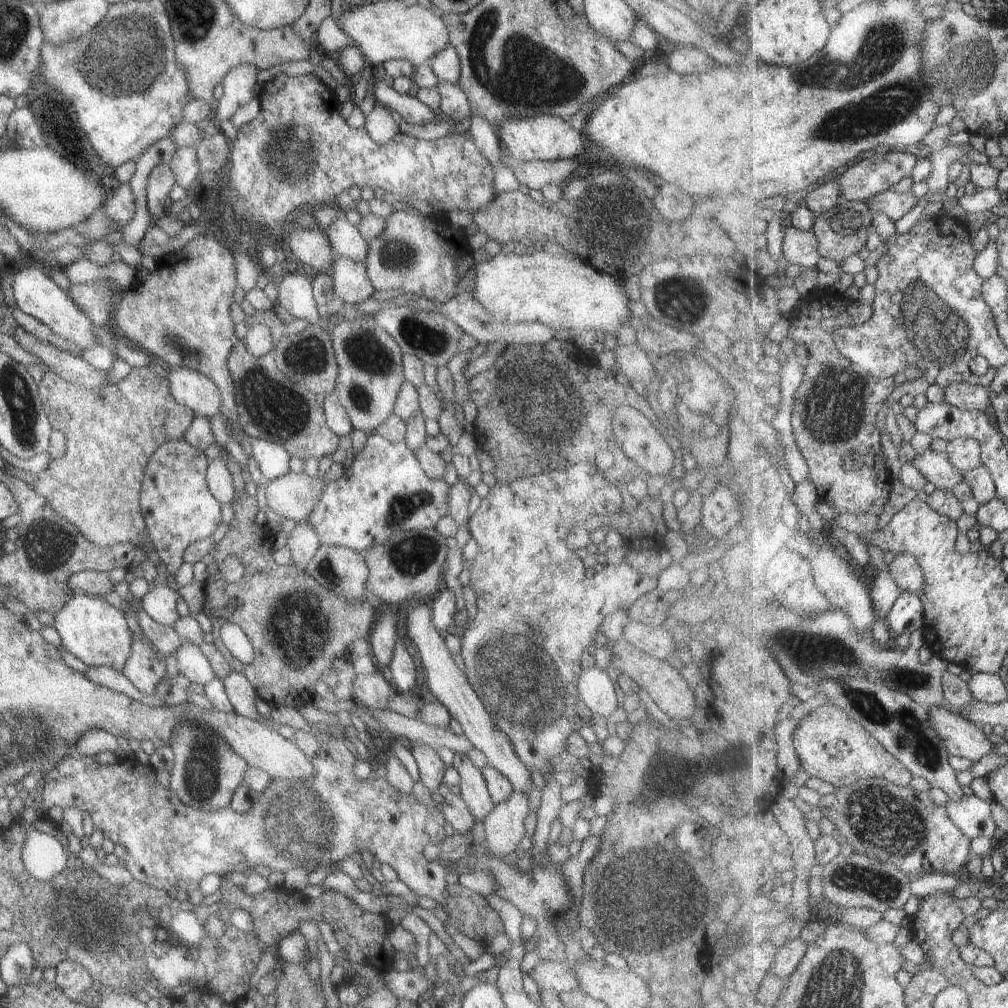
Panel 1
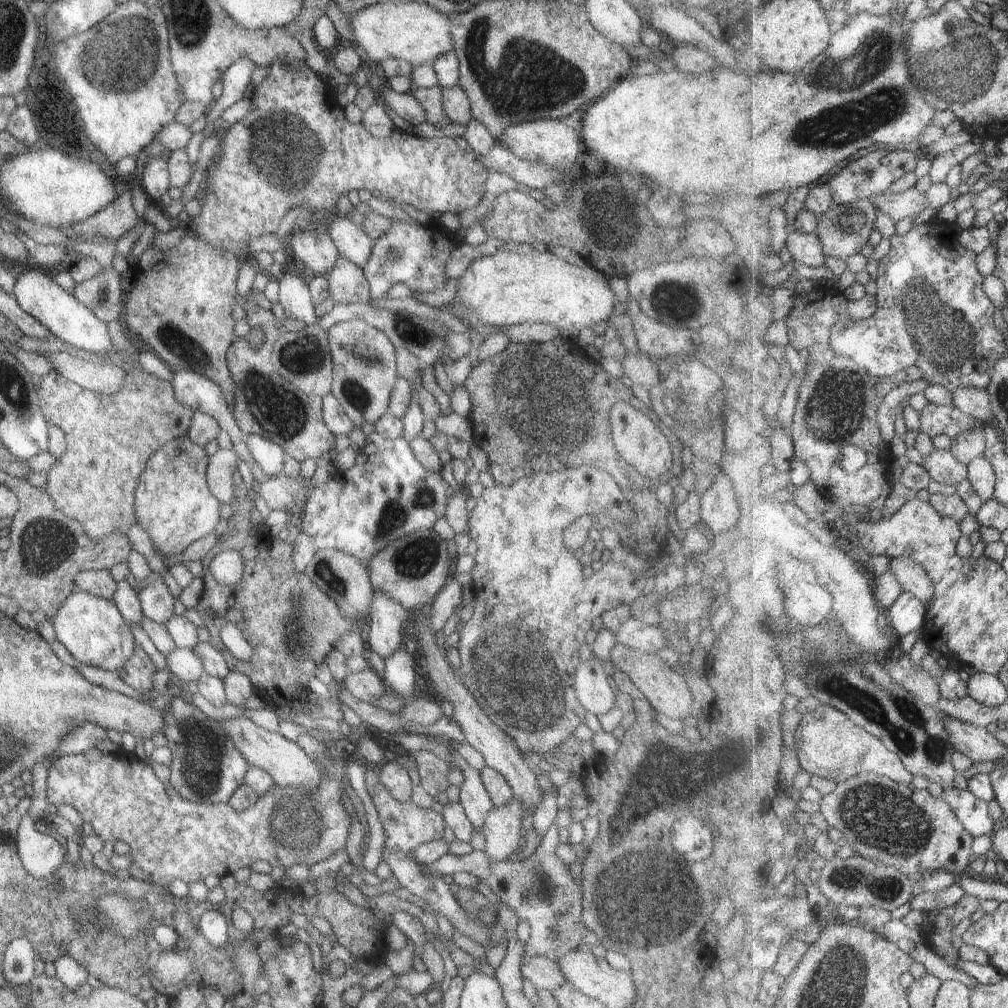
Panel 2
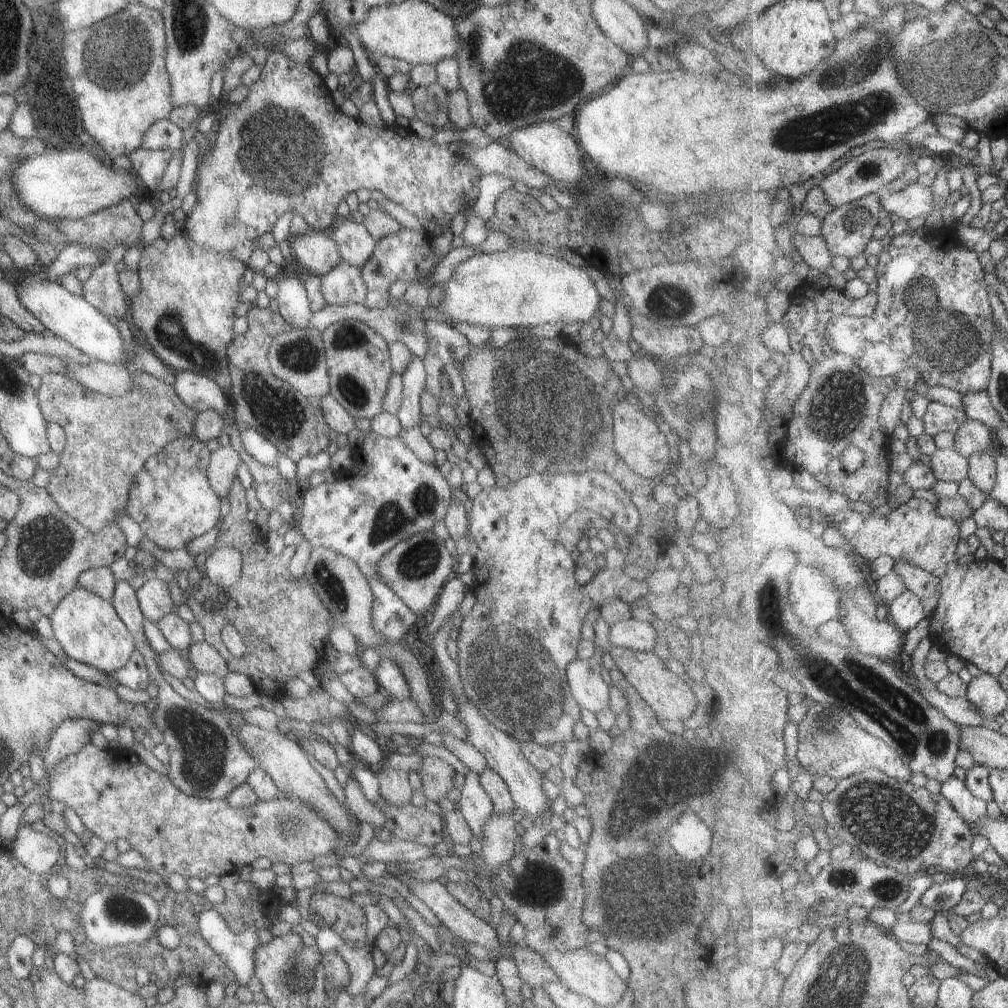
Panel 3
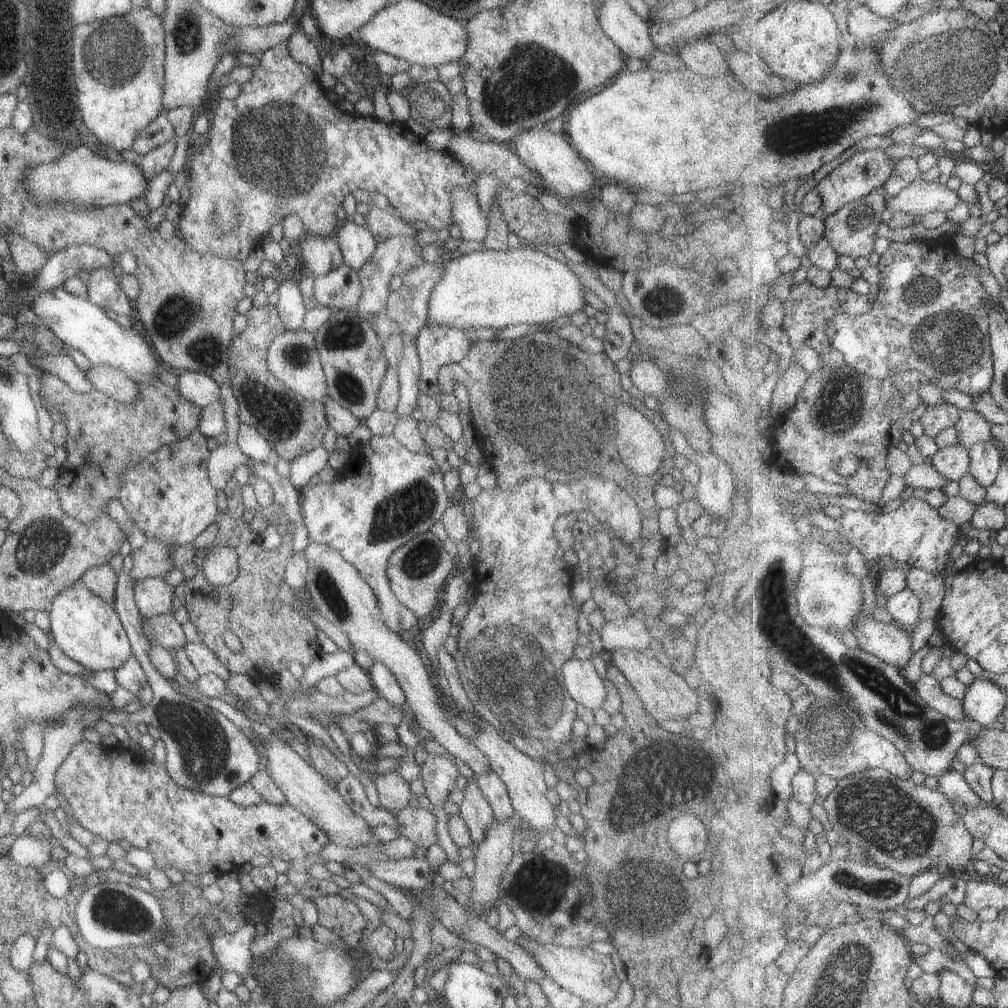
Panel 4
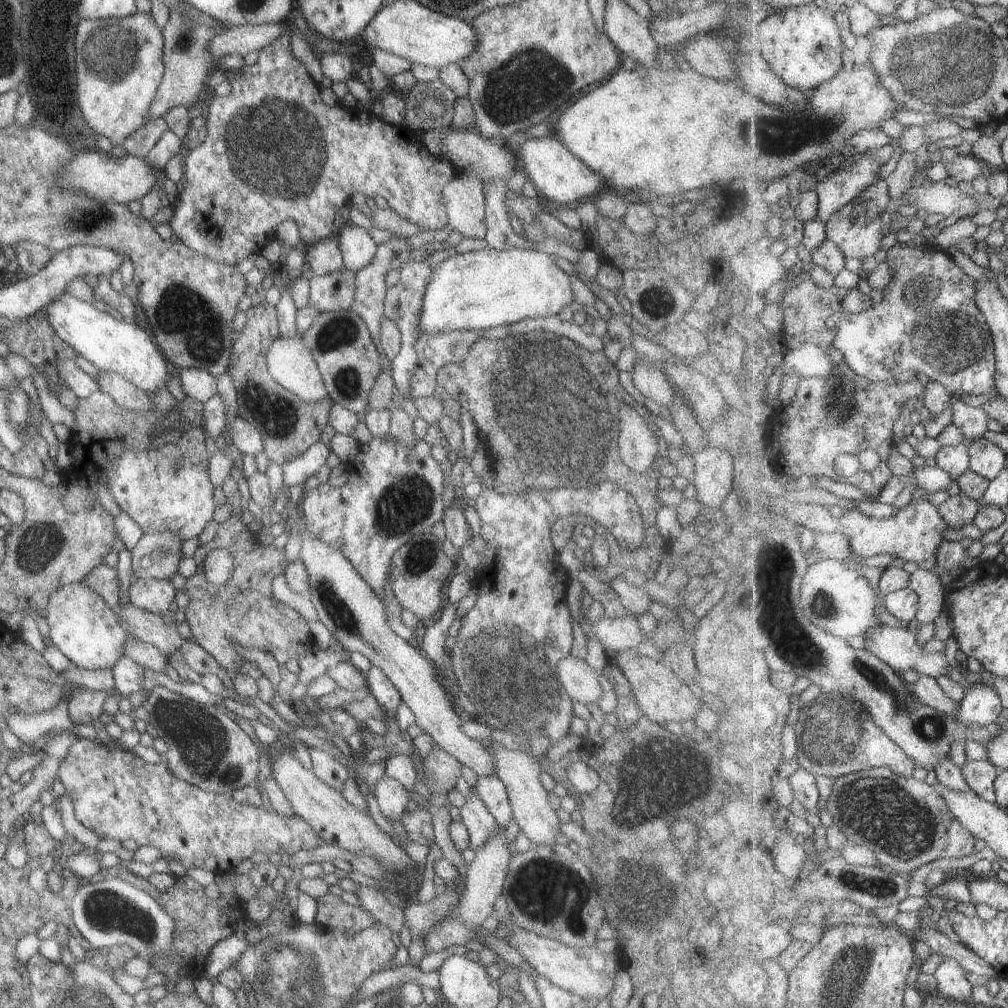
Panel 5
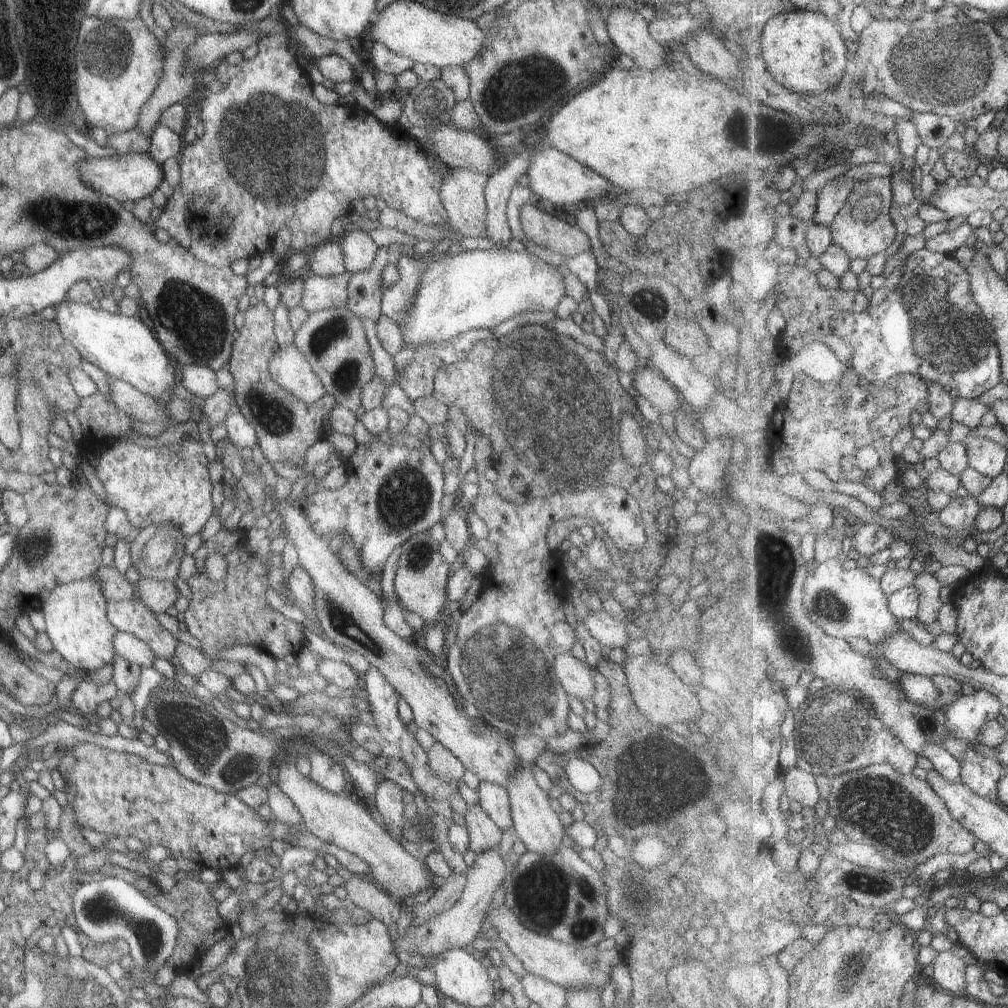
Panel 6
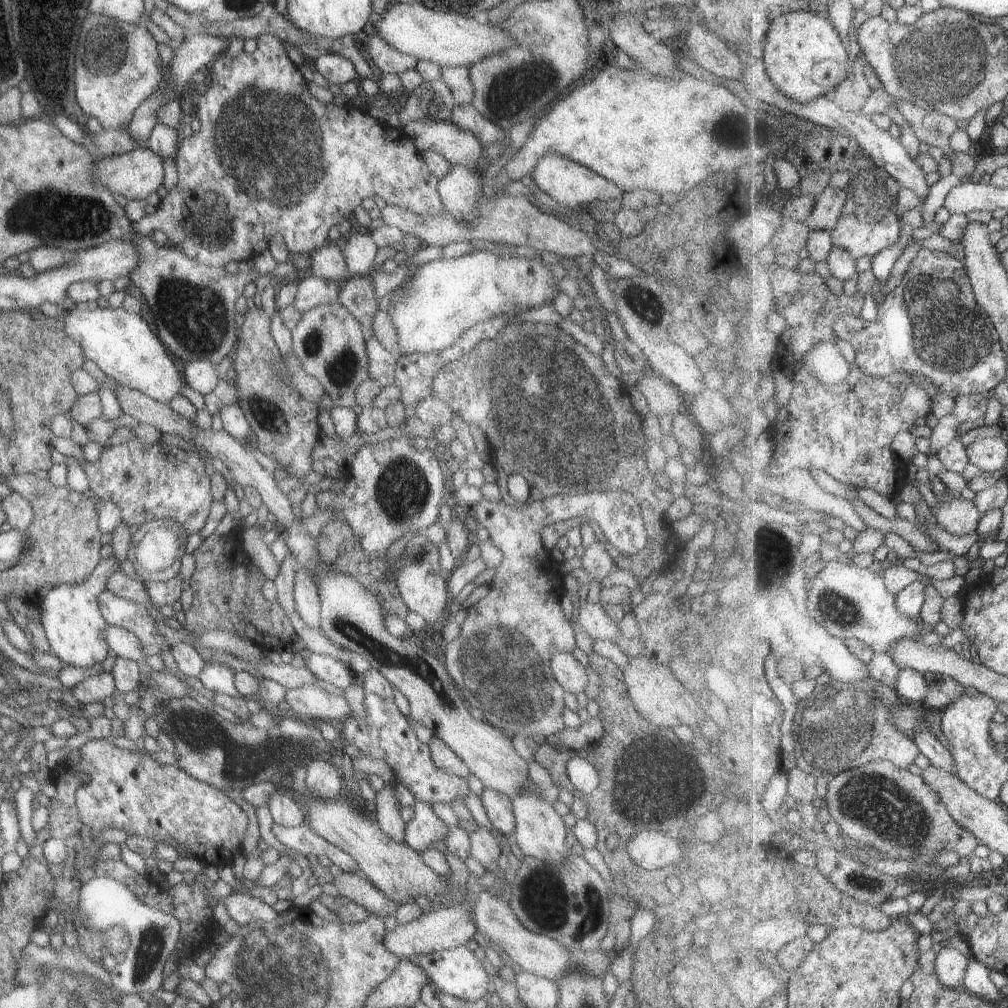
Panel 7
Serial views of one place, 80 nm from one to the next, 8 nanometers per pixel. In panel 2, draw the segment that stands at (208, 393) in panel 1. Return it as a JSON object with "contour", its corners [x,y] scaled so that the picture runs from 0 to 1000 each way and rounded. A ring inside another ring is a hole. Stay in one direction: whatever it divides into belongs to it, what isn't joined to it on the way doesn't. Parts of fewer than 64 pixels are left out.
{"contour":[[[184,366],[172,367],[170,375],[170,383],[172,393],[182,403],[185,403],[188,407],[196,410],[203,410],[210,413],[216,421],[219,428],[224,429],[227,432],[229,444],[233,447],[236,453],[239,453],[247,463],[249,470],[253,476],[253,481],[259,476],[265,475],[262,468],[255,462],[255,459],[249,454],[245,441],[243,440],[244,432],[237,427],[237,424],[230,417],[230,407],[225,403],[225,400],[221,397],[222,392],[220,387],[209,377],[204,376],[202,373],[195,371],[193,367],[187,368]]]}

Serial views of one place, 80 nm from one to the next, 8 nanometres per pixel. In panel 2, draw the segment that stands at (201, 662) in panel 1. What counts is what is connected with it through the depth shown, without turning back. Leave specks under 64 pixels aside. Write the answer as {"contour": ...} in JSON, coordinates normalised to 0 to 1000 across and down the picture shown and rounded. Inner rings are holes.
{"contour":[[[172,642],[172,645],[165,649],[164,657],[164,662],[170,666],[170,672],[179,678],[194,676],[203,669],[199,654],[189,644]]]}

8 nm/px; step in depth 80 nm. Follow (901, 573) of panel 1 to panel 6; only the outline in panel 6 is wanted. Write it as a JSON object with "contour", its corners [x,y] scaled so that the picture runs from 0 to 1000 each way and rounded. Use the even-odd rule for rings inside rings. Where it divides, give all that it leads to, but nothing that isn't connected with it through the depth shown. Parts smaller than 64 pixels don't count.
{"contour":[[[915,566],[908,574],[907,580],[913,589],[913,604],[910,616],[917,621],[926,619],[937,598],[934,597],[934,581],[932,574],[924,567]]]}

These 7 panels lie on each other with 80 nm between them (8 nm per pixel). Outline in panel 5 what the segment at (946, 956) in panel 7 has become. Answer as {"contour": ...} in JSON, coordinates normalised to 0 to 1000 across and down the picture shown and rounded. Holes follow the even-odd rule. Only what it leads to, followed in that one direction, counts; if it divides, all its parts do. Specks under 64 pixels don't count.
{"contour":[[[937,950],[926,965],[931,972],[931,984],[947,994],[964,996],[965,979],[957,970],[957,962],[947,951]]]}

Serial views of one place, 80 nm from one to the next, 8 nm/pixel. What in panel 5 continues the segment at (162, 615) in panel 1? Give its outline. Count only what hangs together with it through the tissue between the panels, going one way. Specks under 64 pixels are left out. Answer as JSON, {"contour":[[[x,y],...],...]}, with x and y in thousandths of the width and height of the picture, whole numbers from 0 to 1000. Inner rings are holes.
{"contour":[[[143,573],[136,574],[127,583],[127,593],[132,601],[137,604],[156,608],[157,610],[168,609],[166,603],[172,595],[174,583],[166,574]]]}

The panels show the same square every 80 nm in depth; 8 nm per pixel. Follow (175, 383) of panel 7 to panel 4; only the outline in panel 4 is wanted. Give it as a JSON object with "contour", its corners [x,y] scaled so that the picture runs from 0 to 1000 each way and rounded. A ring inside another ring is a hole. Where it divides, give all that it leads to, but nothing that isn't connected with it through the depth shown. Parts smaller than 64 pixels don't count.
{"contour":[[[61,284],[44,291],[31,293],[29,306],[38,313],[57,337],[69,346],[77,347],[89,359],[89,363],[109,363],[121,367],[134,381],[156,376],[150,343],[130,325],[123,326],[108,316],[101,306],[90,302],[85,296],[66,292]]]}

